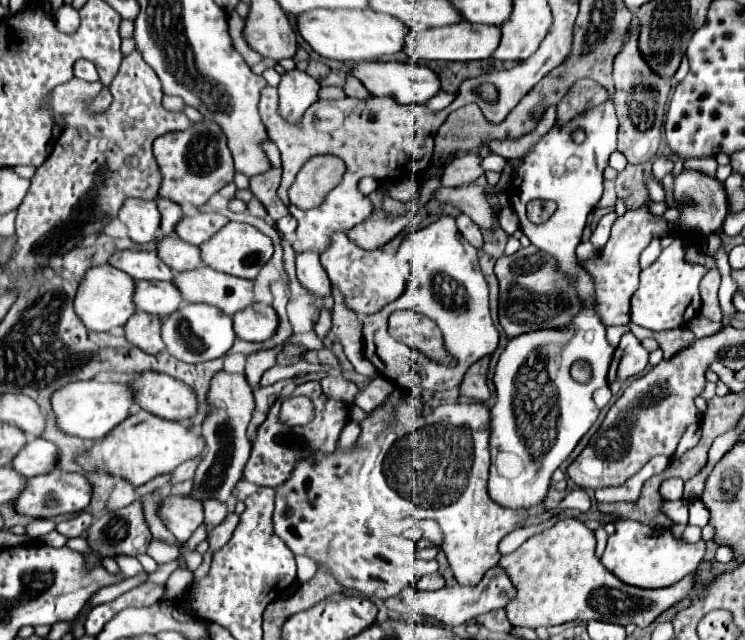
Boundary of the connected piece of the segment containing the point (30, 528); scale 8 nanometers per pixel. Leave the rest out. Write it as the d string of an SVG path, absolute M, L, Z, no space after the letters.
M35 519L33 523L27 525L27 535L29 537L41 537L53 529L55 529L55 523L51 519Z

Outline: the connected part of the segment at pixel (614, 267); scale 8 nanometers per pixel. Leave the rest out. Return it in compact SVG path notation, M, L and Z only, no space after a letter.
M641 207L637 211L627 211L621 219L613 223L611 237L607 245L599 251L597 257L579 261L579 265L591 275L595 285L595 311L599 313L599 319L603 325L627 325L629 323L629 305L631 297L639 287L639 255L641 251L651 243L655 235L667 235L667 221L661 217L655 217L647 211L647 207Z

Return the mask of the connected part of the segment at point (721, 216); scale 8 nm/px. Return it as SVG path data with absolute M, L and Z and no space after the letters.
M683 169L675 177L673 201L675 201L675 207L679 209L679 217L673 225L669 225L669 229L681 229L681 231L687 231L699 237L719 233L723 229L723 221L727 217L727 205L729 205L729 197L727 197L727 189L723 181L709 177L701 171Z

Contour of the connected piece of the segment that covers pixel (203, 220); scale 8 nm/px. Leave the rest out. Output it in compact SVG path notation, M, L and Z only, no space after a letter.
M197 213L193 217L187 215L177 223L175 233L191 245L201 245L203 241L213 237L227 221L229 219L219 213Z

